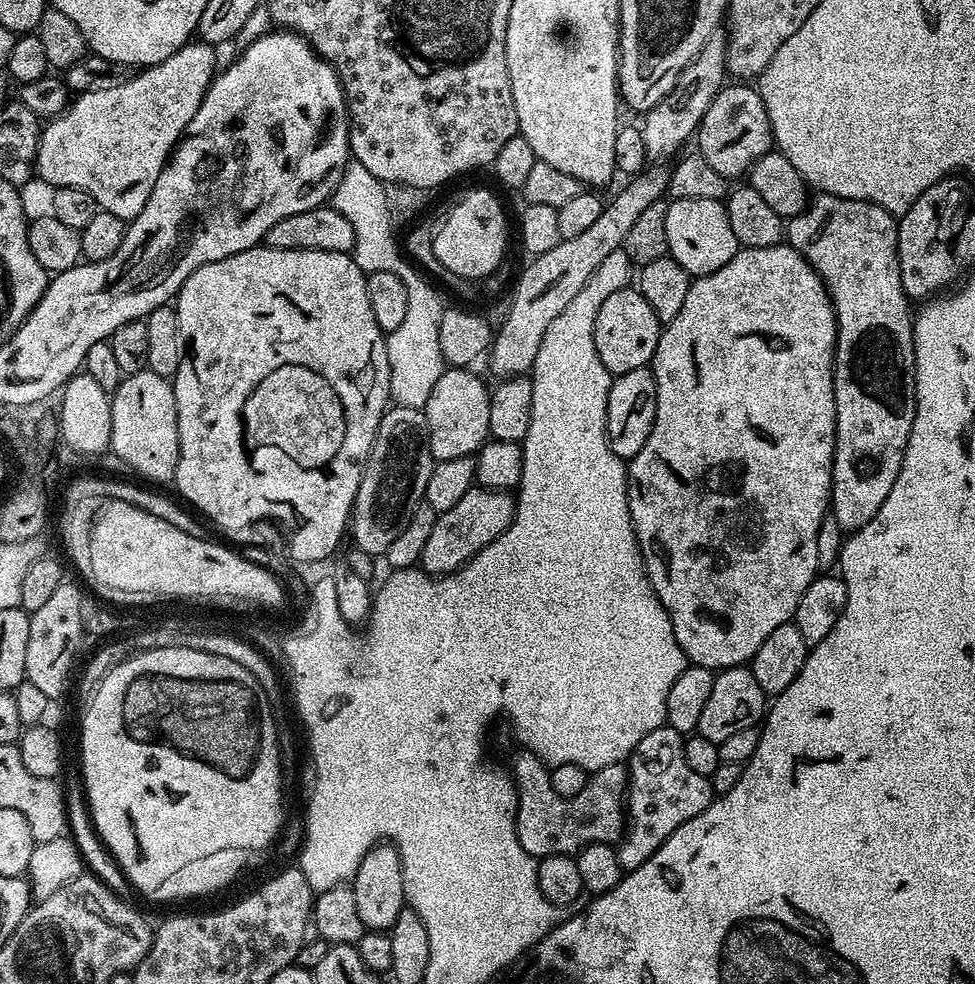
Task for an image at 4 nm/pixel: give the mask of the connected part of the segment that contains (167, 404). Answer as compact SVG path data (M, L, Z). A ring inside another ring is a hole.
M147 370L124 376L110 396L112 442L110 450L127 462L133 473L148 480L171 481L178 466L178 414L169 377Z

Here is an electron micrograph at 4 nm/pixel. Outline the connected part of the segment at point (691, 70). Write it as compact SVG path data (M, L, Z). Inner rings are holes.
M716 31L708 39L706 46L702 46L702 50L698 50L695 58L676 75L676 85L672 87L670 94L666 94L666 98L662 98L662 102L658 102L658 106L643 113L642 131L649 161L671 161L681 151L679 148L691 136L693 139L697 135L706 110L710 110L710 102L714 102L714 98L726 86L726 77L728 76L727 49L727 35L723 31Z

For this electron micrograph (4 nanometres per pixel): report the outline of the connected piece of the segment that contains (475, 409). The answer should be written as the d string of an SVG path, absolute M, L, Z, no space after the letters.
M445 367L442 378L430 390L430 398L426 398L426 406L422 409L428 427L428 441L433 461L453 460L463 456L475 457L480 448L488 443L490 437L490 388L484 385L468 368Z

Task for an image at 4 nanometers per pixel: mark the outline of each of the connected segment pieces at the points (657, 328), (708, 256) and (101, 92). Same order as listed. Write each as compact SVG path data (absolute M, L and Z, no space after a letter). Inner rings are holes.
M629 286L614 290L614 294L602 302L598 318L594 318L594 346L598 350L598 358L602 358L602 366L606 366L613 377L618 377L626 374L626 370L638 370L651 365L661 331L660 319L654 310L650 310L650 302L646 302L639 290Z
M710 198L672 200L666 210L666 242L668 243L667 255L676 260L678 266L682 266L682 270L686 270L692 278L705 276L726 266L726 262L730 262L730 258L734 258L734 254L741 249L738 238L734 238L734 230L730 230L730 218L725 201Z
M189 42L170 54L170 58L147 65L137 71L140 72L137 76L136 73L129 75L120 84L79 93L57 116L51 117L41 127L35 175L52 184L53 189L86 190L86 194L94 198L97 209L114 214L122 221L132 221L142 206L146 206L146 198L150 198L150 190L154 190L154 182L158 182L164 163L194 114L198 114L198 106L202 106L202 98L218 71L216 52L213 45Z

